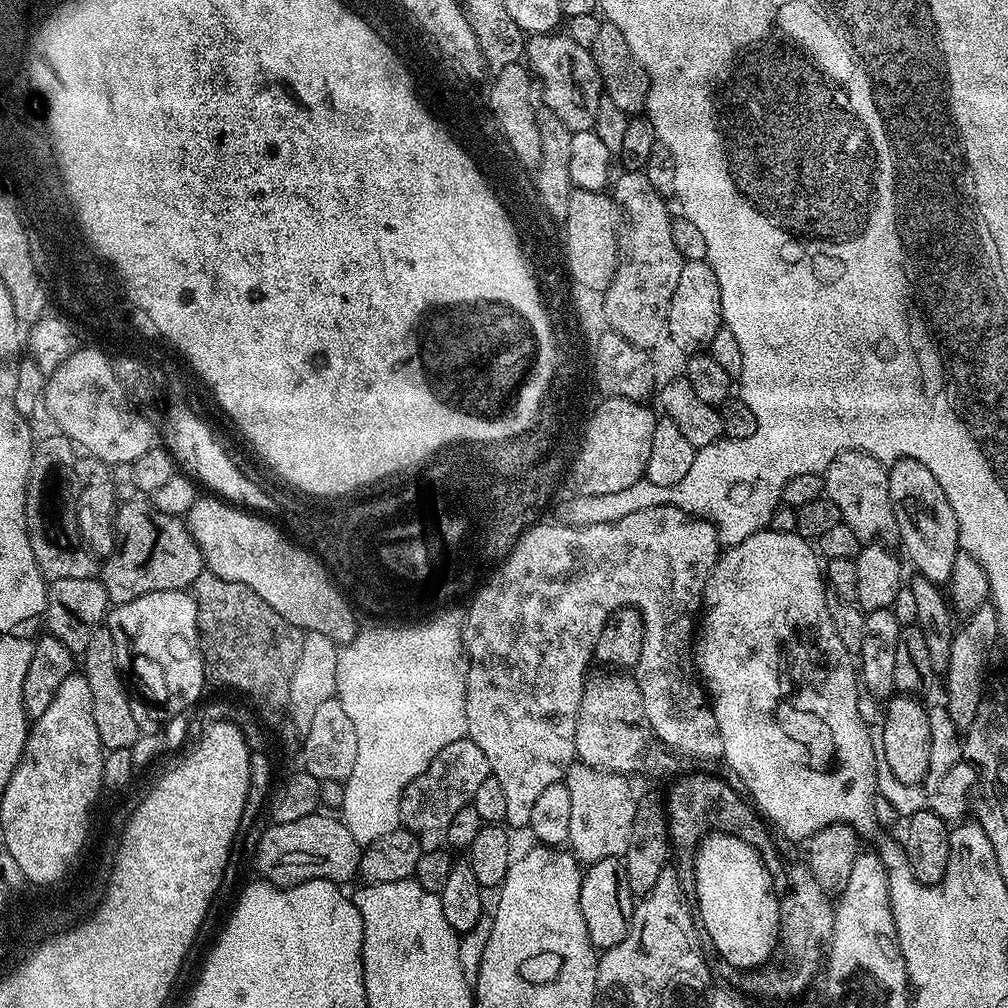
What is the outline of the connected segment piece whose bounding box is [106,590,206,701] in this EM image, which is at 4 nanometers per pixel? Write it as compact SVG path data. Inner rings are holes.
M187 591L178 592L151 592L142 594L142 598L134 598L125 604L115 605L106 620L106 627L114 638L116 648L172 648L180 654L182 668L188 668L188 698L199 701L203 697L206 669L204 667L204 654L200 650L200 627L198 626L198 610L196 597Z

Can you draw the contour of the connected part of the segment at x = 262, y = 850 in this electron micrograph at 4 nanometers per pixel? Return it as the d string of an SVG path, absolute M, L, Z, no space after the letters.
M317 814L298 818L298 822L273 823L260 836L256 844L256 868L269 884L281 888L292 888L296 884L305 884L308 880L328 880L331 884L344 886L347 880L356 880L362 863L362 845L354 842L354 834L345 826L343 819L332 814Z

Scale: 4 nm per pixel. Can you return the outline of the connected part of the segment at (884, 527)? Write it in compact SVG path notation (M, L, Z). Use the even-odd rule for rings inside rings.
M843 452L830 462L824 476L824 491L827 499L838 506L843 523L858 534L862 542L880 542L883 536L896 532L896 519L890 502L888 485L888 468L877 457L868 456L865 452Z

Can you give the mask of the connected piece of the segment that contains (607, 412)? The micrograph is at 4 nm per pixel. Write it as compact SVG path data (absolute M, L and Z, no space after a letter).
M611 396L602 402L602 406L598 406L598 410L594 413L594 417L586 421L588 425L588 432L584 435L584 450L582 453L577 453L571 457L570 460L570 474L572 470L572 486L570 482L570 488L573 488L573 493L576 496L602 496L608 497L610 494L615 494L618 490L626 490L626 486L634 486L634 482L645 479L644 471L646 470L646 462L650 462L650 442L654 438L654 426L656 425L658 416L657 413L652 413L648 409L649 405L647 403L641 402L639 400L627 400L626 398L618 398L617 396Z

